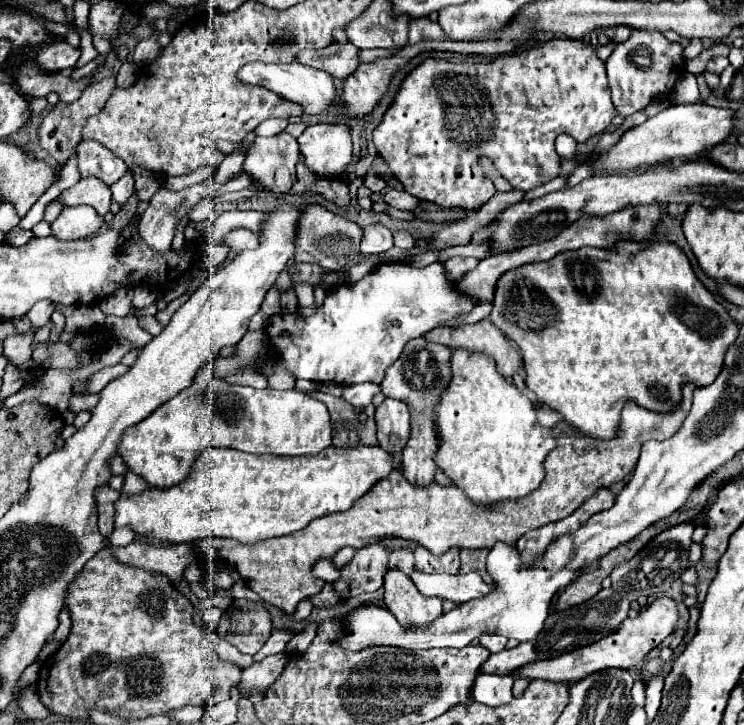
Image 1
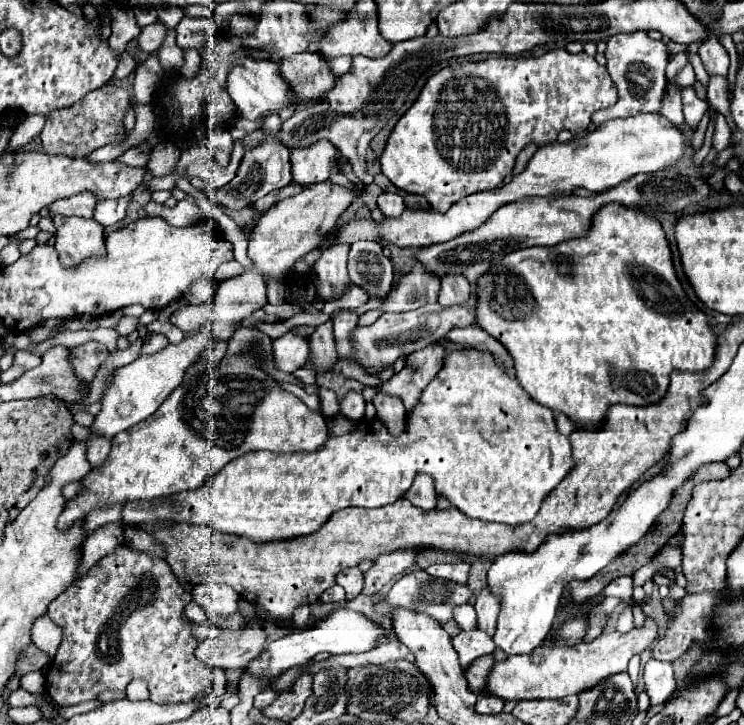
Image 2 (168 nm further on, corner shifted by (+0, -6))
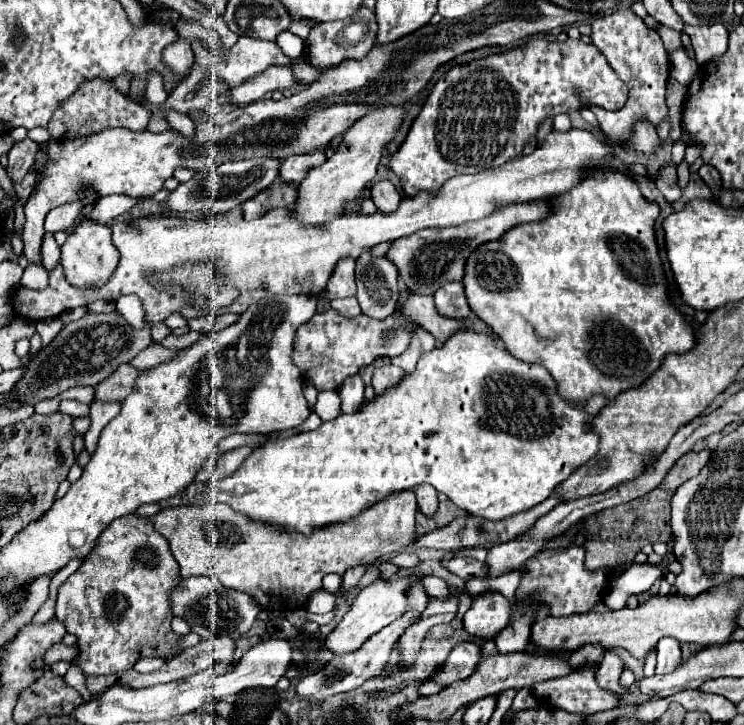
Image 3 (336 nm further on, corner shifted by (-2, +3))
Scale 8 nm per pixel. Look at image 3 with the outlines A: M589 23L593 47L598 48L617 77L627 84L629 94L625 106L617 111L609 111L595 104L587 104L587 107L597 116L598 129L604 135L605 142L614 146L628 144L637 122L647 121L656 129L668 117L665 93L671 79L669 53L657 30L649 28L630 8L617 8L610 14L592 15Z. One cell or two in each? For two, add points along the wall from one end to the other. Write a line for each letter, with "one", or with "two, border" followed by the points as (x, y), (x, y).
A: one

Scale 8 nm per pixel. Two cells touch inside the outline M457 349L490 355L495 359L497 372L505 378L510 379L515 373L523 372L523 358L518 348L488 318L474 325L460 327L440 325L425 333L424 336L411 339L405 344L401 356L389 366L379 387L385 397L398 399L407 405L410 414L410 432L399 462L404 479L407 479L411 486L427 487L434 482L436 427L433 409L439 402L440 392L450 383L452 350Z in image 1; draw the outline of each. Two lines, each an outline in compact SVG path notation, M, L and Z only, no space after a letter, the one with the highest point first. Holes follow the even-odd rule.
M488 318L479 321L479 323L474 323L474 325L461 325L460 327L440 325L436 329L431 329L431 331L425 333L424 337L432 343L449 347L451 350L467 349L467 351L490 355L495 359L497 372L505 378L510 379L515 373L523 372L523 358L518 352L518 348Z
M424 336L408 341L399 359L389 366L380 383L380 391L391 399L398 399L407 405L410 414L410 432L407 444L399 459L404 479L411 486L427 487L434 482L436 463L436 427L434 424L434 405L439 402L440 392L448 386L451 379L451 355L449 347L432 343Z

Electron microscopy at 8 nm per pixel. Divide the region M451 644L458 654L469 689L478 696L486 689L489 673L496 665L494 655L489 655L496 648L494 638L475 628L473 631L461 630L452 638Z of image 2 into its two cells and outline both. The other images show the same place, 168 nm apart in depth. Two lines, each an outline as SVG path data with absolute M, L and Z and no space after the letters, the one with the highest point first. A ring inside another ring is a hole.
M475 628L473 631L463 631L452 638L451 644L458 654L459 664L463 670L468 669L471 662L478 657L493 653L496 648L494 638L489 637L486 632Z
M485 655L478 657L476 661L468 665L468 669L464 670L464 677L468 681L469 689L478 696L479 693L484 692L487 686L487 678L489 673L496 665L494 655Z

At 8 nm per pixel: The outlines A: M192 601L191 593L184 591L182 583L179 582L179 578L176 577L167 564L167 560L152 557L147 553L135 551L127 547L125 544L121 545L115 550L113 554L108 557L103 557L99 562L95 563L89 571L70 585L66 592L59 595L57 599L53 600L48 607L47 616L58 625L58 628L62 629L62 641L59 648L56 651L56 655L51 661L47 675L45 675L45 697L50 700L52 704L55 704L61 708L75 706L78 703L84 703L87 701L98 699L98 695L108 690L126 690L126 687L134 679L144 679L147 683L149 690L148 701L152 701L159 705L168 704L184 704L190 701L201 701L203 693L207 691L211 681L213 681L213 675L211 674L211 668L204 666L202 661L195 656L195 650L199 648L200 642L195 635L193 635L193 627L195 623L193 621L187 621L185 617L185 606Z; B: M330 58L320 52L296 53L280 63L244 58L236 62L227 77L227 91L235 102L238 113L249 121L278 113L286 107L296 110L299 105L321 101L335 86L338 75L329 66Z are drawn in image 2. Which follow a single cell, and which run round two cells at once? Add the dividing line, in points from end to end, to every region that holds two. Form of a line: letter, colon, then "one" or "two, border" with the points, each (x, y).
A: one
B: two, border (280, 63), (279, 71), (282, 77), (301, 103)

